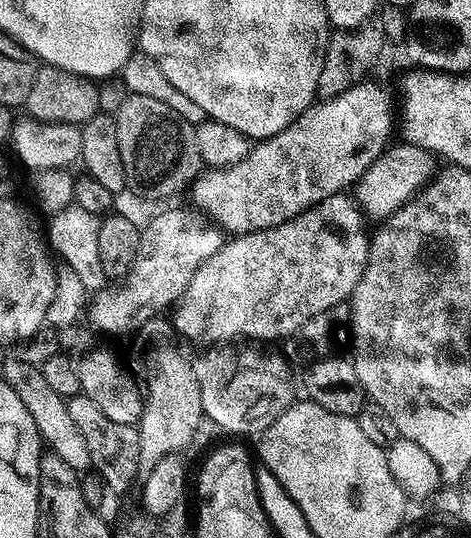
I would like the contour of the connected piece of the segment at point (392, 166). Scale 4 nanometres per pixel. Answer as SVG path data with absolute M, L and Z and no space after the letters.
M407 143L393 144L370 165L354 186L354 200L369 218L377 223L397 213L438 173L437 158L430 151Z

